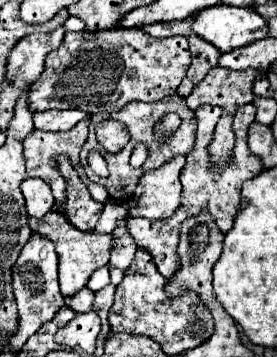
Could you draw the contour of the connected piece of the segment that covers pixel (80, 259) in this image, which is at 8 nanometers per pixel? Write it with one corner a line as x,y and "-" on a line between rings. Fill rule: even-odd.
55,210
47,212
43,218
37,218
37,220
29,218
29,226
31,226
31,230
47,236
55,244
55,250
59,256
59,284
61,284
61,292
65,296
71,296
71,294
79,292
83,286
87,286
93,270
105,266
109,260
109,254
113,250
113,234
81,232
65,218
65,214
55,212

